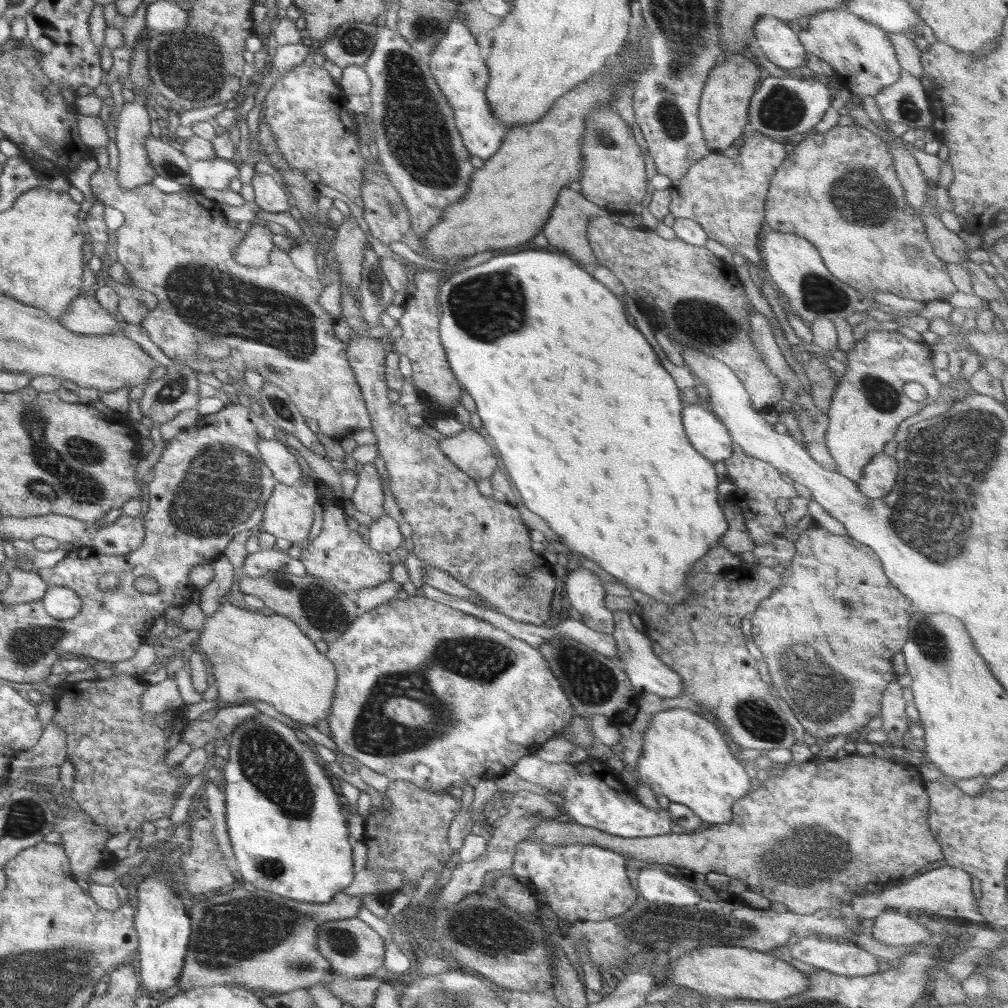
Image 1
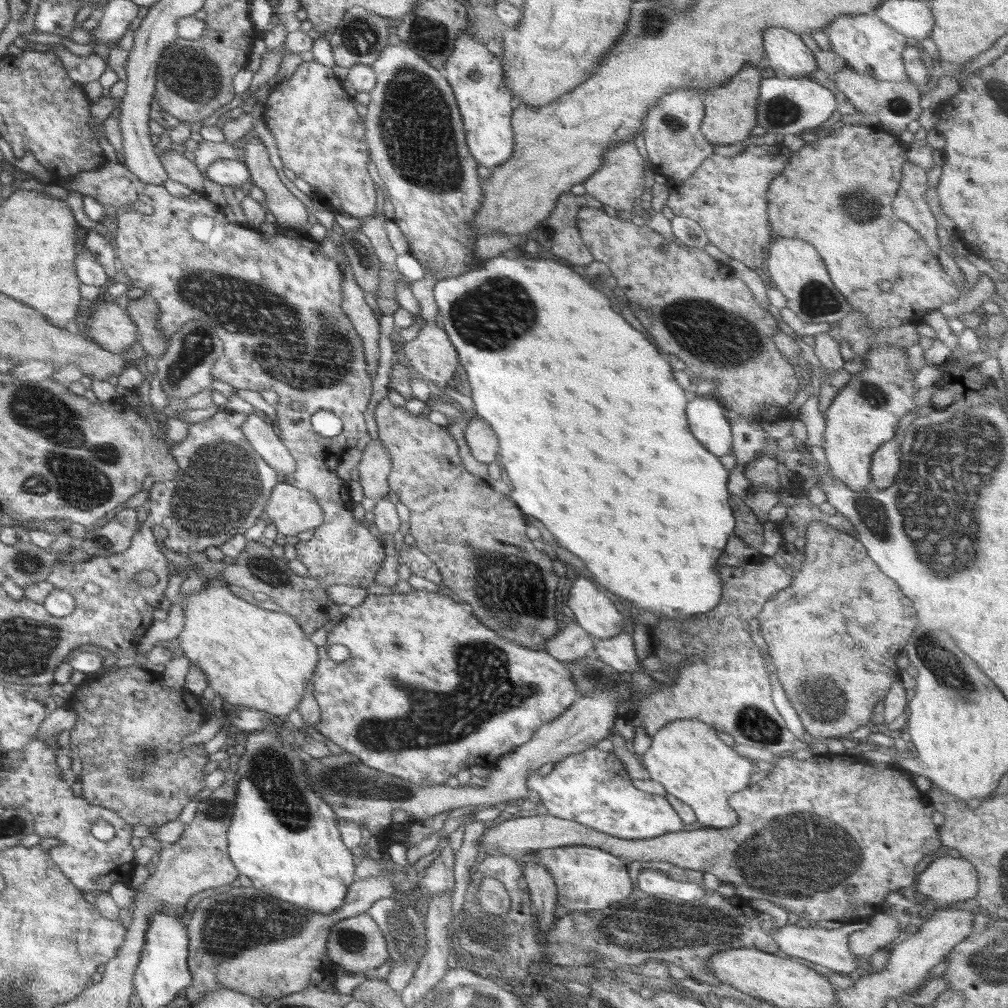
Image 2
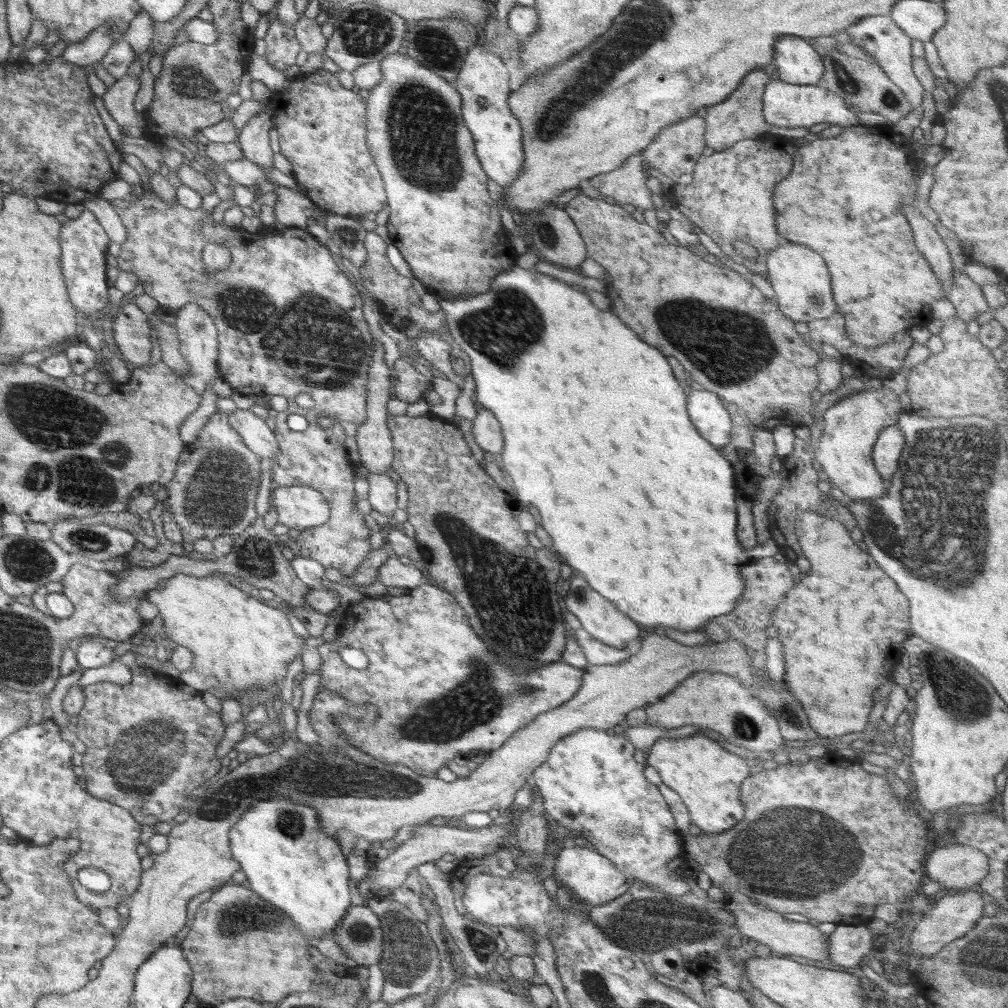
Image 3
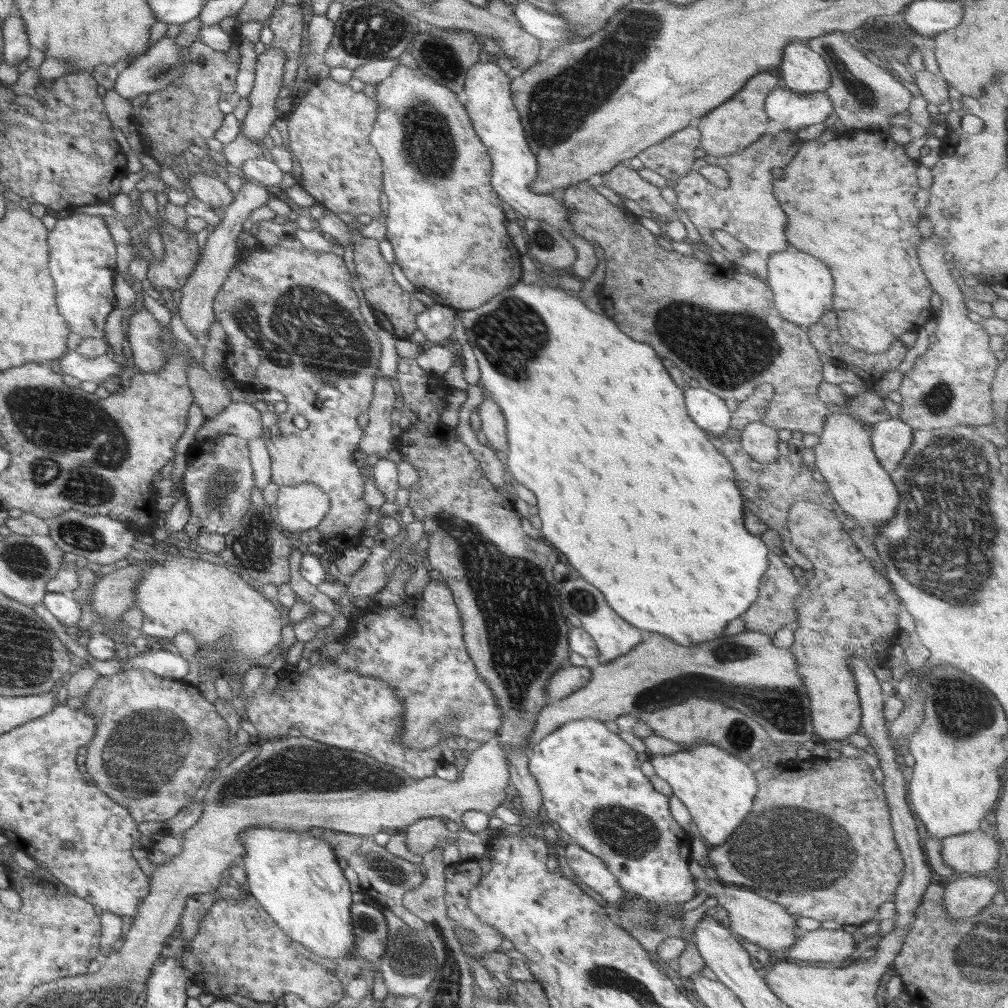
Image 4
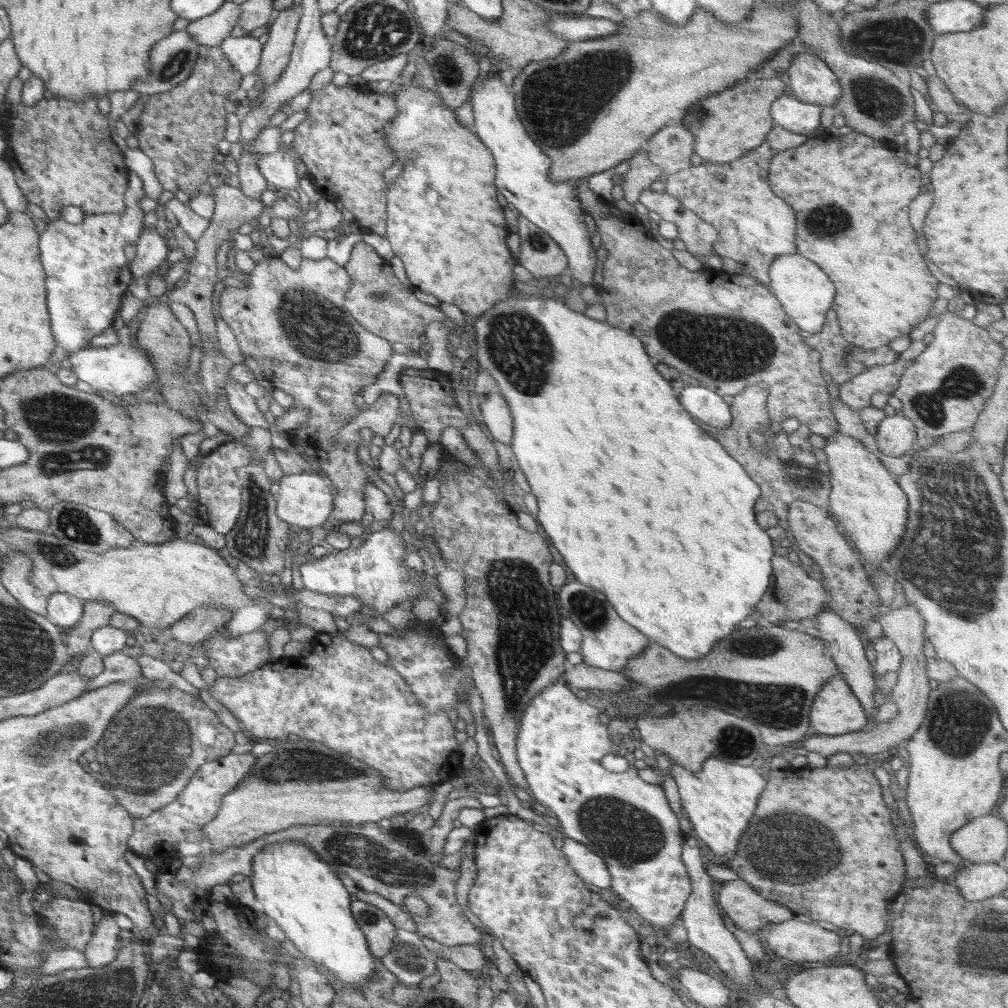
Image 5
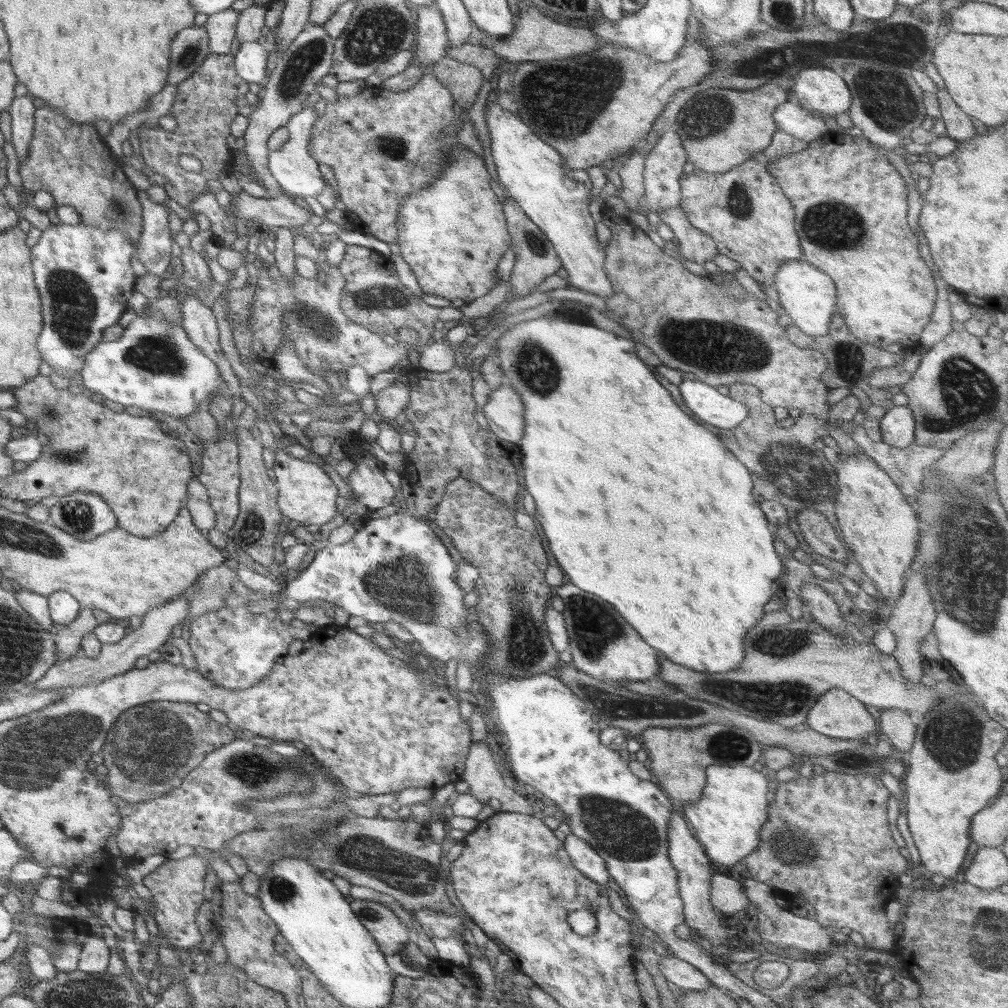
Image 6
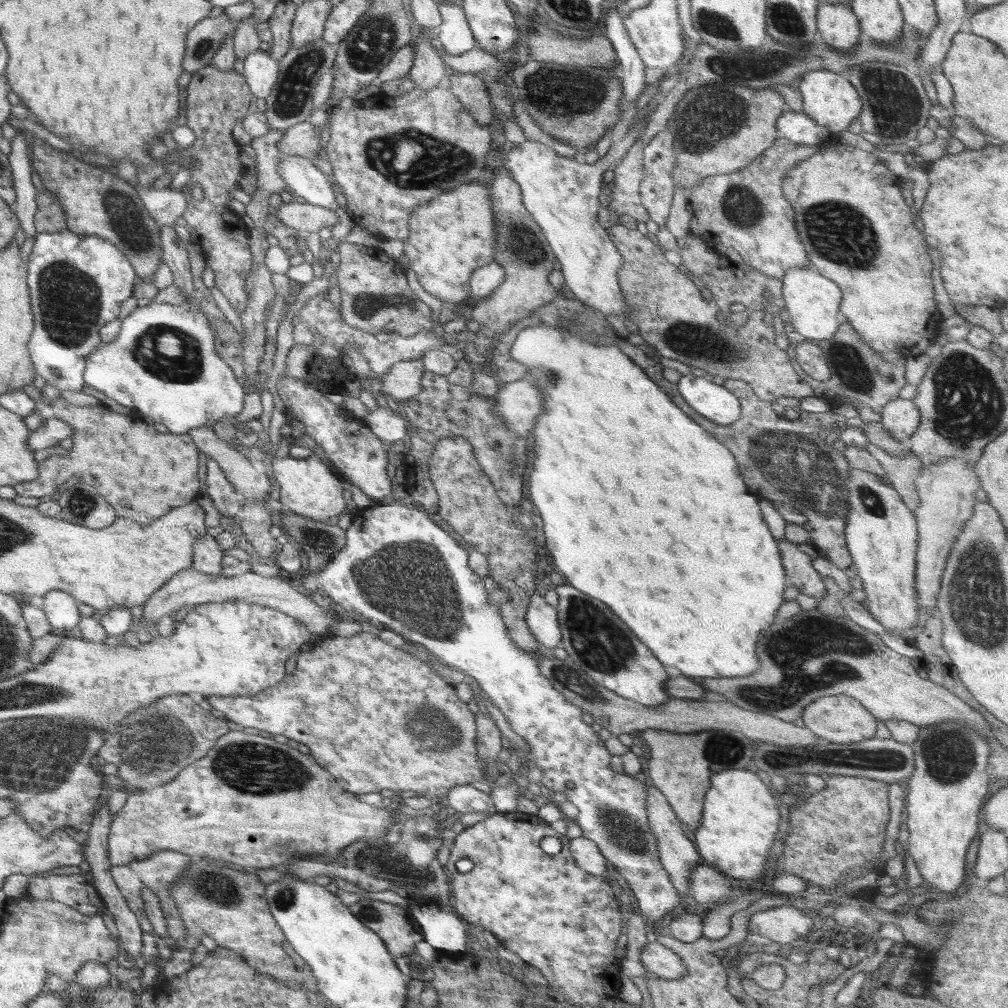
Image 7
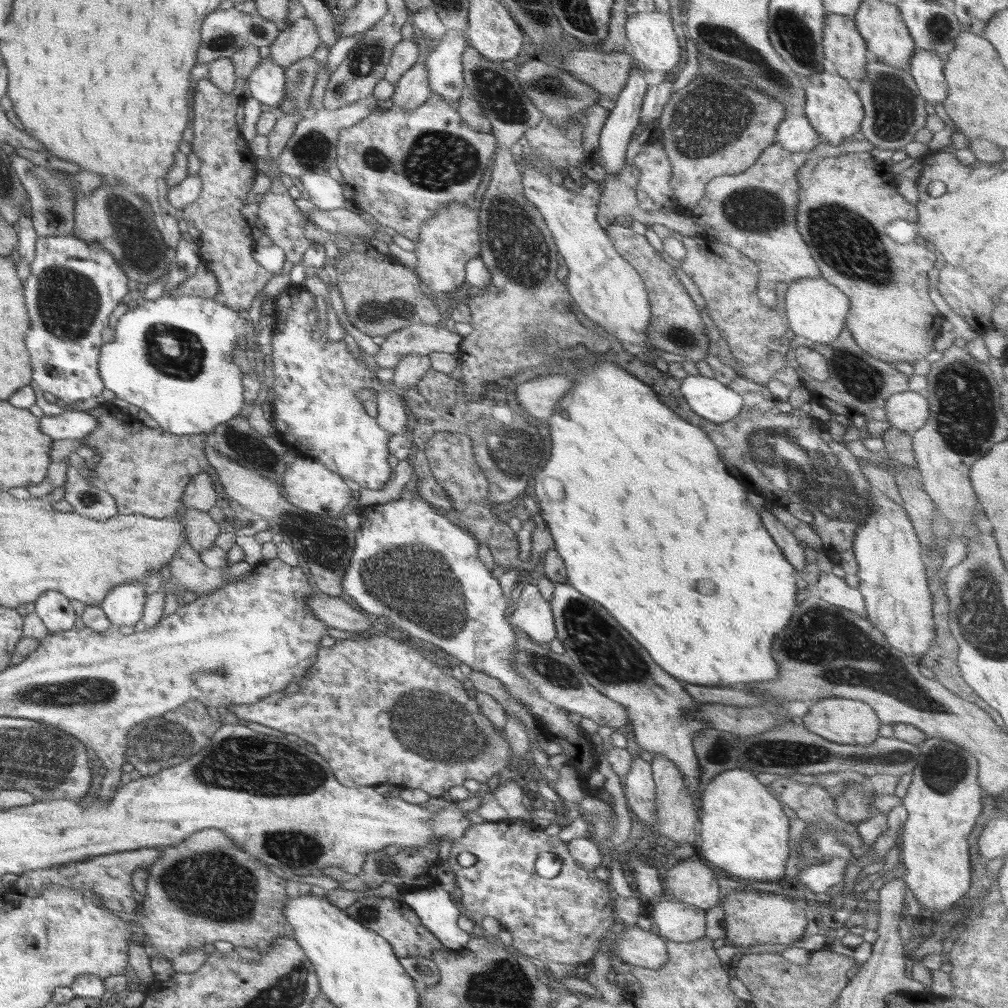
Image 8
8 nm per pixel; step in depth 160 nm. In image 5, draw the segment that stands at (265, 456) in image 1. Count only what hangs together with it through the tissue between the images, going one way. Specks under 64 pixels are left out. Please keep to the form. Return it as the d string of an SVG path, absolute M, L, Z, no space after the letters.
M227 374L224 388L229 407L238 421L242 421L248 426L267 429L269 424L265 420L264 414L256 405L255 398L244 391L244 387L244 384L232 380L231 376Z

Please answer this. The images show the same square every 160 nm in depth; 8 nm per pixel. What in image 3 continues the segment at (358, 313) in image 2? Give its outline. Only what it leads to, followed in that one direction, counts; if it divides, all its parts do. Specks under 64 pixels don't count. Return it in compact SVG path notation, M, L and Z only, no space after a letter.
M374 339L374 342L374 352L367 382L367 420L366 423L359 426L355 437L358 443L358 451L360 451L360 464L368 469L371 474L380 474L386 473L390 469L395 456L392 436L388 431L389 413L386 408L386 402L390 398L394 398L392 391L394 380L392 371L384 362L384 347L382 343L378 339Z

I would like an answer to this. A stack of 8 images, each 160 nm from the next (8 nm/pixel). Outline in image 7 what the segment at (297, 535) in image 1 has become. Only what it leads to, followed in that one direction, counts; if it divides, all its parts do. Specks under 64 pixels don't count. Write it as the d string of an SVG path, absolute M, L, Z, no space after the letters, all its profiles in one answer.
M318 455L310 456L304 460L286 457L273 460L275 480L280 485L280 490L275 494L284 509L307 516L312 520L335 520L346 511L347 501L343 498L345 490L340 475L322 464Z

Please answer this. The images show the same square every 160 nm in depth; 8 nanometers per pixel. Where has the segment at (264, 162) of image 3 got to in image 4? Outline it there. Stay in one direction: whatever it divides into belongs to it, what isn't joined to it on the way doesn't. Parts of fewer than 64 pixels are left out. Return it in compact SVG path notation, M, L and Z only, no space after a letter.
M267 46L266 51L257 55L255 84L247 99L251 107L241 121L241 132L250 140L268 139L270 126L278 113L274 102L283 88L285 52L275 46Z

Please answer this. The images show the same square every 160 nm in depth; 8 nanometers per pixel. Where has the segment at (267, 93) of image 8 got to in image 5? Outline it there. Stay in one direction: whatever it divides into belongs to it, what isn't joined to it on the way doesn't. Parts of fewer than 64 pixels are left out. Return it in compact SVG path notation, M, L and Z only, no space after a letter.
M228 35L218 46L221 54L226 55L242 76L255 74L255 68L260 64L263 44L253 36L231 37Z

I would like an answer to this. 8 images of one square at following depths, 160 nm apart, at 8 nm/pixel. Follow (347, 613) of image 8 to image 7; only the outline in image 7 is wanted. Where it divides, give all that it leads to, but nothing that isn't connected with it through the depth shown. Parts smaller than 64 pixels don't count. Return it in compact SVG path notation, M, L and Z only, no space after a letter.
M192 568L186 571L176 573L172 579L168 580L162 588L159 588L154 595L144 603L143 616L137 622L134 622L134 629L141 637L148 638L150 632L147 630L147 624L156 624L160 618L170 615L174 616L179 608L193 608L197 604L206 604L208 602L224 602L232 599L245 600L246 602L255 602L268 608L275 608L288 616L293 616L305 624L305 627L313 634L325 636L328 635L328 628L335 622L343 619L339 614L330 609L326 612L321 606L318 606L308 595L303 595L295 590L290 582L283 581L278 577L263 578L254 572L237 575L234 577L224 577L223 575L208 575L200 573Z

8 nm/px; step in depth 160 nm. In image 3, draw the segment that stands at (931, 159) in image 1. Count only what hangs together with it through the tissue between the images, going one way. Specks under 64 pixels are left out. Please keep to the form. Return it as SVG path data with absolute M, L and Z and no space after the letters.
M890 15L862 18L856 24L848 26L846 32L850 35L850 44L852 46L858 46L858 48L862 48L864 52L867 52L875 60L873 62L877 62L879 67L886 73L888 79L900 88L912 106L922 103L924 88L916 79L911 65L910 40L912 38L890 18Z

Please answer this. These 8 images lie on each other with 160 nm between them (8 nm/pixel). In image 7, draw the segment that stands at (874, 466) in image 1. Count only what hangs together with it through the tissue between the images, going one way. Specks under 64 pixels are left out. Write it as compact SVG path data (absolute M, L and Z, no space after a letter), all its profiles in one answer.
M911 399L892 400L880 413L881 424L898 442L907 442L920 425L920 411Z

